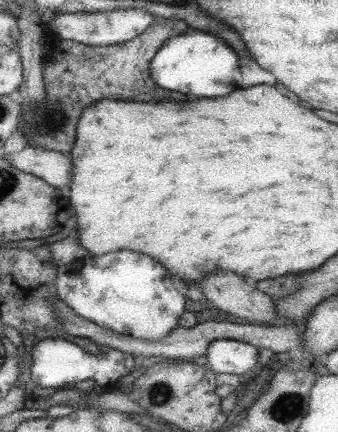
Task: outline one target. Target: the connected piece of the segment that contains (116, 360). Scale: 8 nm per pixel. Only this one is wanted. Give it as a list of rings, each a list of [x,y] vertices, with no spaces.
[[[44,339],[38,341],[31,350],[32,363],[30,364],[30,380],[40,388],[66,388],[68,384],[80,380],[94,380],[98,388],[111,388],[122,376],[130,374],[137,368],[138,358],[117,351],[116,349],[103,348],[98,354],[89,353],[62,339]]]

